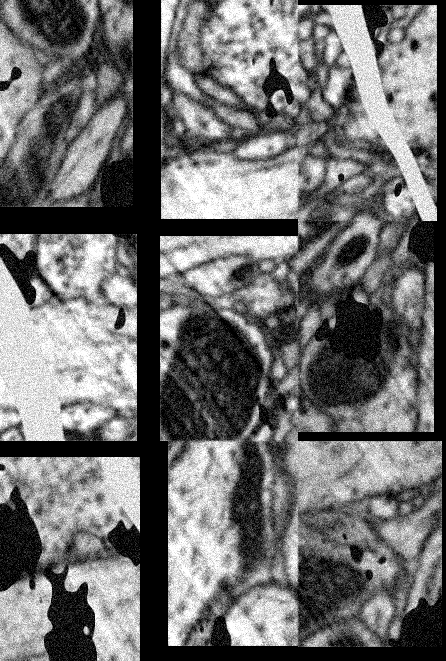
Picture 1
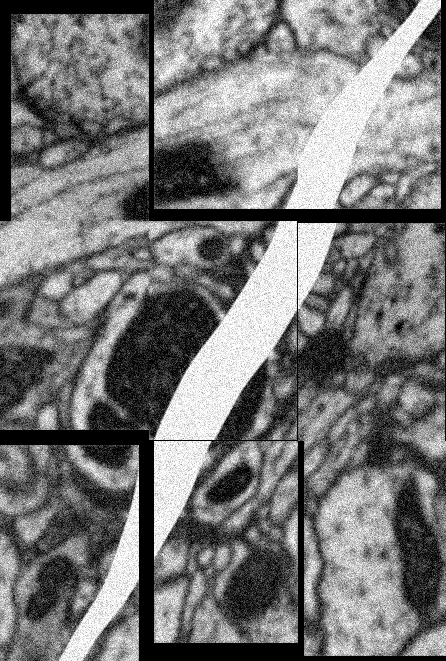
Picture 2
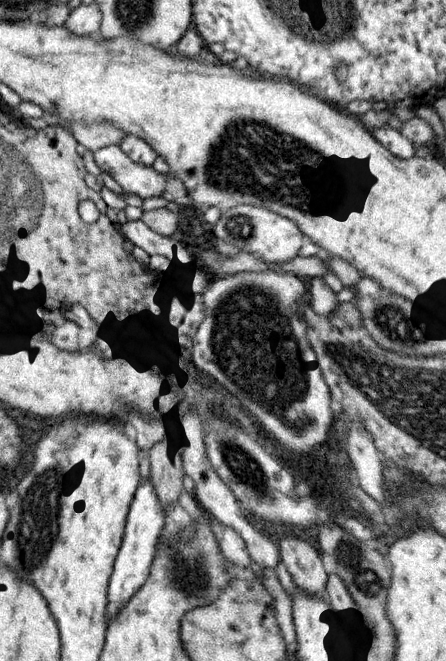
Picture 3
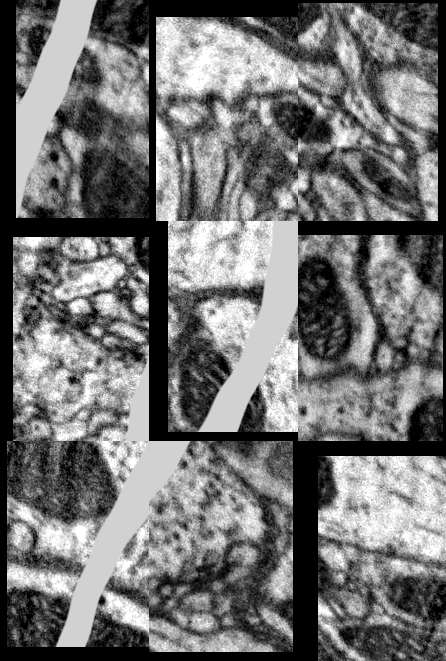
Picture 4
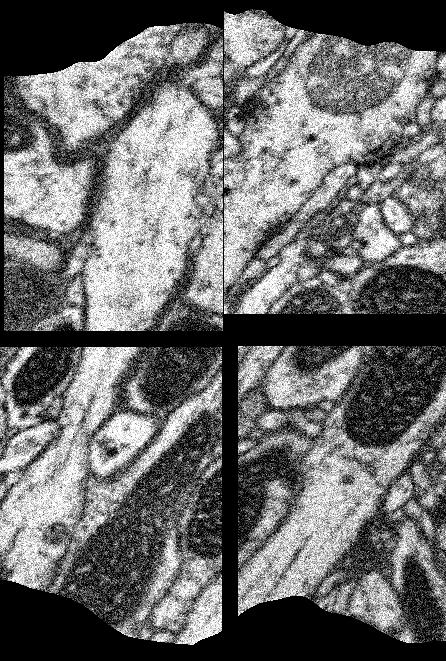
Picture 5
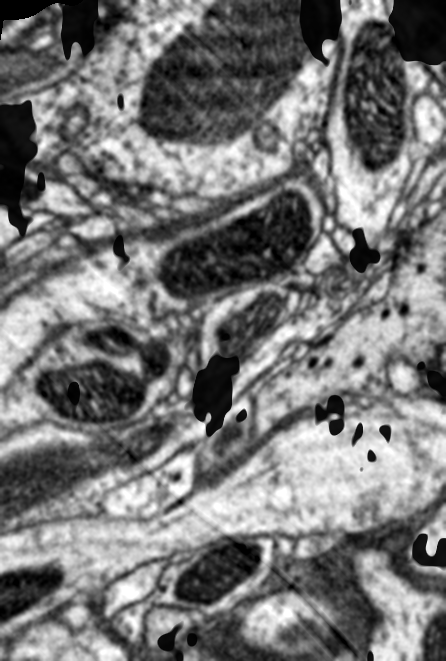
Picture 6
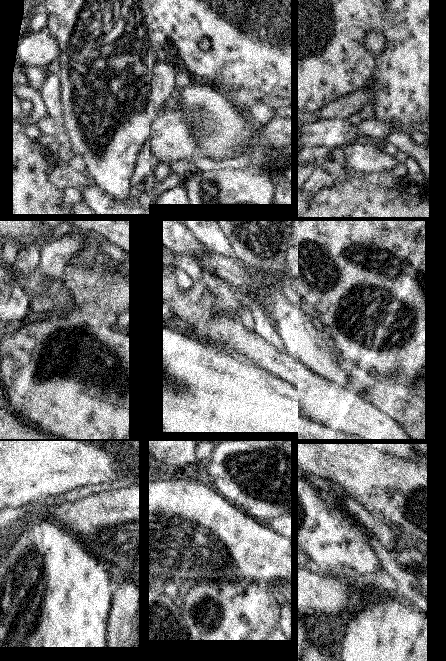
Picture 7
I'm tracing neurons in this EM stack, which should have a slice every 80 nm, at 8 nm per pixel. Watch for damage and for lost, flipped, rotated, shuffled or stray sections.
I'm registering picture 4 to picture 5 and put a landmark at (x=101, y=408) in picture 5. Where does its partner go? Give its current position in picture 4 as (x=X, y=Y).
(x=321, y=58)

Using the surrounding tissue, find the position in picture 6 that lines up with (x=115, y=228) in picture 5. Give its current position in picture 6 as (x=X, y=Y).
(x=342, y=499)

